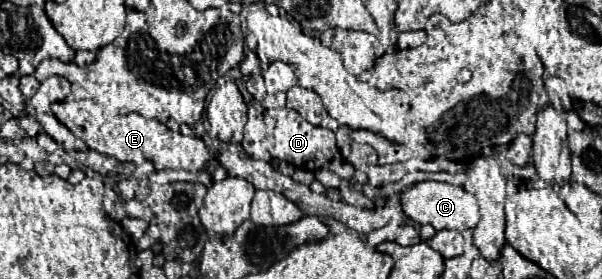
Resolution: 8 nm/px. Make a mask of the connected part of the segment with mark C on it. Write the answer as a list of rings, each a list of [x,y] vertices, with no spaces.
[[[419,182],[407,188],[401,194],[401,206],[403,212],[417,224],[431,224],[435,230],[473,230],[477,222],[481,220],[479,214],[479,202],[471,192],[467,192],[463,186],[453,186],[445,182]]]

